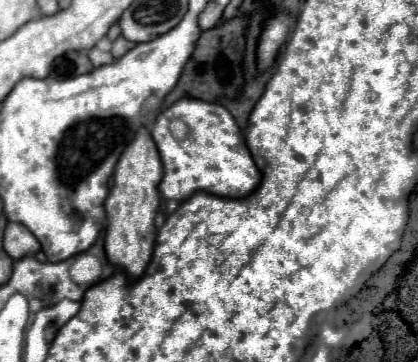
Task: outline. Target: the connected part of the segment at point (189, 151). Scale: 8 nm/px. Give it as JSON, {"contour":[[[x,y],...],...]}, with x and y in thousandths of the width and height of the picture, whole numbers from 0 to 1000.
{"contour":[[[431,273],[378,318],[359,367],[392,456],[383,533],[397,550],[445,555],[474,528],[541,550],[584,550],[627,500],[627,483],[589,406],[579,356],[565,345],[550,307],[522,285]]]}

